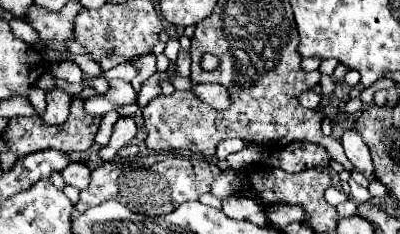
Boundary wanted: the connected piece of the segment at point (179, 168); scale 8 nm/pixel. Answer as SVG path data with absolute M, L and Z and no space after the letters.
M151 153L151 155L137 155L129 161L111 161L99 165L93 171L91 183L87 189L81 191L75 209L77 213L83 213L93 205L117 199L135 213L165 215L175 211L181 203L189 199L199 199L203 193L209 193L209 185L215 179L215 175L219 175L219 167L215 163L197 161L173 153Z

